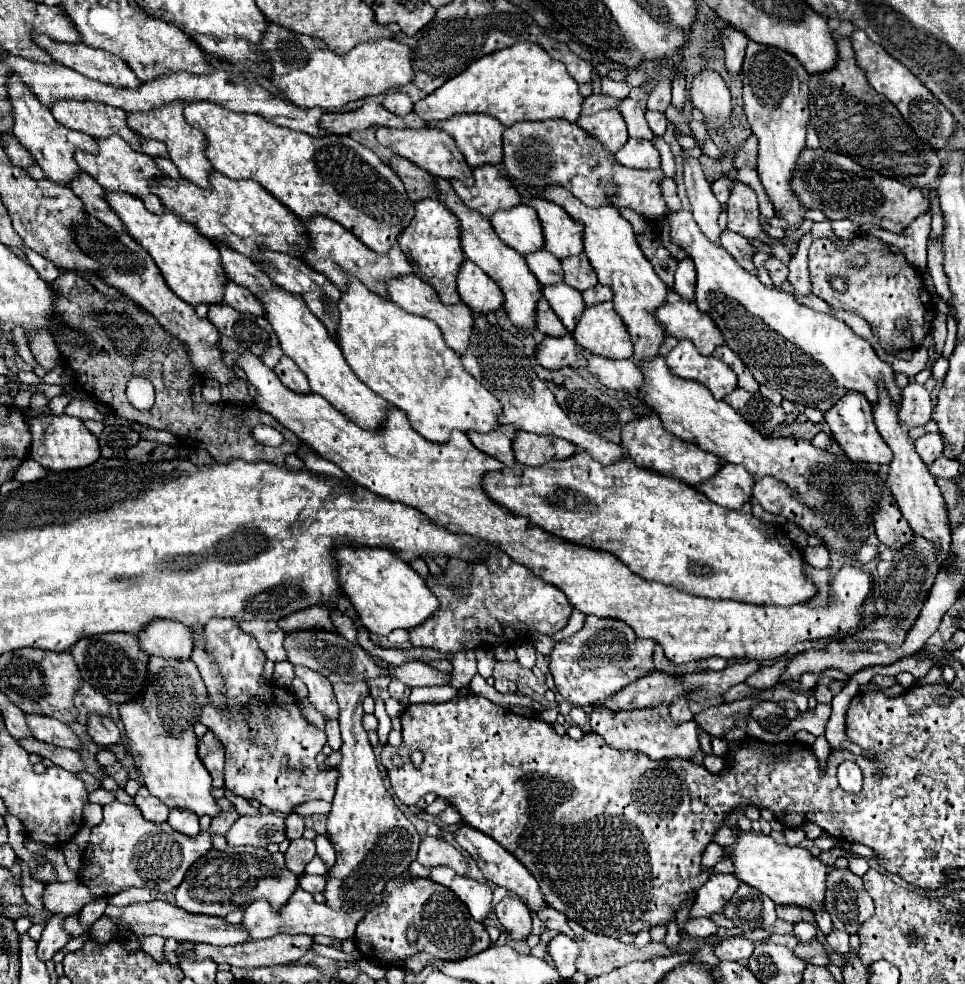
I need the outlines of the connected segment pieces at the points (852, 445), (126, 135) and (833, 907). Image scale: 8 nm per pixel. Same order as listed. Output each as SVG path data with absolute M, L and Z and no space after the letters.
M847 392L831 410L825 412L825 422L831 430L833 440L841 446L851 462L867 462L867 464L889 464L893 454L881 434L875 428L871 404L859 392Z
M59 100L55 102L55 106L51 108L51 114L55 116L55 120L59 124L63 124L65 128L71 128L71 130L79 130L91 138L107 138L107 136L113 136L113 134L119 134L135 152L143 152L151 158L157 158L157 156L163 156L163 158L169 158L167 154L167 148L163 142L159 140L145 140L143 136L135 134L129 126L127 126L127 114L121 112L119 108L113 108L113 106L107 106L107 104L97 104L97 102L75 102L75 100Z
M847 868L829 872L825 910L829 912L835 930L857 934L861 924L873 916L875 906L863 888L863 880Z

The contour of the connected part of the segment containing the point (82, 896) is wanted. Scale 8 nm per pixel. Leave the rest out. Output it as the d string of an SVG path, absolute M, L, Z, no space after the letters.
M71 880L71 882L55 882L55 884L47 884L43 890L43 908L51 914L59 912L59 914L73 914L77 910L81 910L85 904L97 900L97 896L93 896L89 892L87 886L83 886L79 880Z

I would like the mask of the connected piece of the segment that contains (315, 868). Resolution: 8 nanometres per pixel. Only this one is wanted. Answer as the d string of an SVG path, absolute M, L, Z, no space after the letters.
M315 856L315 858L307 864L305 874L323 874L323 876L325 876L325 874L327 874L327 870L329 870L329 868L327 868L327 864L325 864L319 856Z

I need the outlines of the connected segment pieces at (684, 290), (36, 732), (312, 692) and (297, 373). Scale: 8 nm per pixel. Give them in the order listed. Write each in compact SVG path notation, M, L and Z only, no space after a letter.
M683 258L675 272L675 292L683 300L693 300L695 296L695 264L691 258Z
M25 714L25 716L33 738L53 746L71 748L71 750L77 750L81 746L81 740L69 730L67 724L49 716L35 716L35 714Z
M295 666L297 678L301 678L309 688L309 700L317 712L321 712L327 720L335 720L339 716L339 706L335 700L335 694L331 690L331 684L325 676L319 672L313 672L305 666Z
M283 356L279 360L279 364L273 368L273 372L277 374L277 378L291 390L291 392L297 392L297 394L309 394L311 388L309 388L309 382L307 382L307 376L297 368L297 364L289 358L289 356Z

